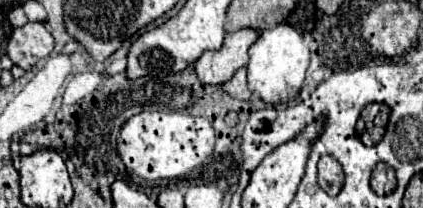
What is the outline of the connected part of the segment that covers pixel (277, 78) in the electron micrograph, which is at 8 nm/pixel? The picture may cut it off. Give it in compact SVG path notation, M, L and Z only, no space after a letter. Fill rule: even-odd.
M281 23L273 29L259 33L257 41L249 47L247 63L247 85L268 105L275 105L297 97L303 87L305 71L309 65L309 49L303 43L301 35L287 23Z

